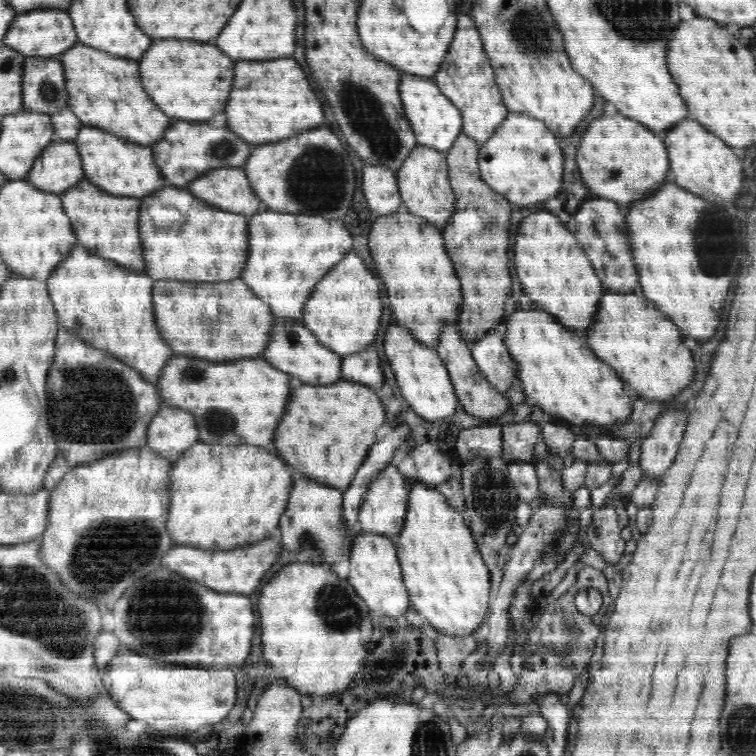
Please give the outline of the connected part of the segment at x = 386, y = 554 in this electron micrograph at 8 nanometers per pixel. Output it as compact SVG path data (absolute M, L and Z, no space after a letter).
M361 532L354 540L349 561L348 582L374 614L392 616L392 618L405 614L411 606L410 595L402 580L399 556L393 538L377 533Z

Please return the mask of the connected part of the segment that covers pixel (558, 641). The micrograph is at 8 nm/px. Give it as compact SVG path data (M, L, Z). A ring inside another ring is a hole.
M584 565L578 570L576 581L569 587L567 592L563 593L556 601L549 601L544 609L544 612L537 620L536 626L527 632L526 641L521 643L524 645L524 660L530 659L539 649L552 649L554 653L562 654L562 657L566 657L570 662L570 669L576 673L576 676L589 669L591 664L591 658L596 648L596 640L600 636L600 632L603 631L601 623L606 616L612 610L612 598L608 592L608 580L598 568ZM582 588L596 588L602 595L603 602L598 614L594 616L585 615L583 620L580 620L579 624L574 623L573 614L578 616L579 611L575 606L574 597Z

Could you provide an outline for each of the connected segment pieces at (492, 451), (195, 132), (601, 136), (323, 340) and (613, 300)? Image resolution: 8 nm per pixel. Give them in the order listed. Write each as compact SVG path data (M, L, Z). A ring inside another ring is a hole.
M498 425L464 429L459 432L456 443L461 468L476 457L494 458L503 452L502 429Z
M178 120L174 126L168 128L158 143L150 147L161 174L167 180L167 185L172 184L172 187L178 186L186 190L190 182L200 178L206 171L245 166L252 154L252 146L254 146L252 143L248 143L228 127L210 126L207 121Z
M623 114L592 120L578 142L575 161L589 190L620 204L644 201L670 180L670 159L662 136Z
M348 252L347 256L316 284L314 292L305 304L302 318L320 344L344 357L372 345L380 330L383 310L380 280L356 252Z
M606 290L600 303L596 324L593 324L586 332L588 347L594 351L596 357L600 357L610 365L618 376L629 384L630 388L634 388L641 398L650 403L659 404L664 400L673 400L679 396L679 393L692 383L692 378L696 375L692 352L688 348L684 350L684 335L681 333L681 328L672 320L666 320L664 314L652 306L652 301L640 296L639 292L621 294Z

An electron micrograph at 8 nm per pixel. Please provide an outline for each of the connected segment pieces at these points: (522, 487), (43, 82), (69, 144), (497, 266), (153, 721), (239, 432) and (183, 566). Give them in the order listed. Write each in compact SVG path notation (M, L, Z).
M512 462L507 464L508 477L514 484L520 501L527 502L537 508L538 500L538 475L532 462Z
M28 57L24 60L23 108L54 114L68 107L64 66L58 57Z
M53 140L36 159L27 180L44 192L60 194L85 179L79 148L74 141Z
M462 133L446 151L449 184L459 203L457 215L444 224L442 232L448 252L452 252L456 272L460 272L460 280L464 280L464 310L461 307L455 326L469 343L483 338L492 328L504 322L505 302L512 292L512 274L508 270L510 256L506 252L510 248L510 214L515 207L483 182L478 166L480 148L481 143Z
M118 652L102 678L116 696L120 708L133 720L148 724L149 732L168 734L177 732L198 732L208 730L224 721L236 702L236 676L228 668L174 666L158 664L138 653Z
M176 355L163 367L159 383L155 386L165 406L184 409L194 415L194 419L196 419L196 429L198 429L198 441L213 445L272 444L274 432L276 432L276 428L278 428L278 422L280 422L282 414L286 412L286 406L288 406L288 400L290 400L290 390L292 390L292 388L290 388L290 376L288 376L286 372L282 372L282 370L278 370L278 368L274 368L274 366L270 366L268 361L262 356L238 359L237 361L214 362L190 356Z
M264 538L262 542L252 542L250 546L220 549L218 552L200 550L192 545L178 545L162 558L162 566L172 568L176 573L184 572L184 576L192 576L192 580L200 580L200 584L208 584L208 588L216 588L216 592L252 594L256 588L260 588L266 572L278 560L280 552L282 552L282 542L272 538Z

